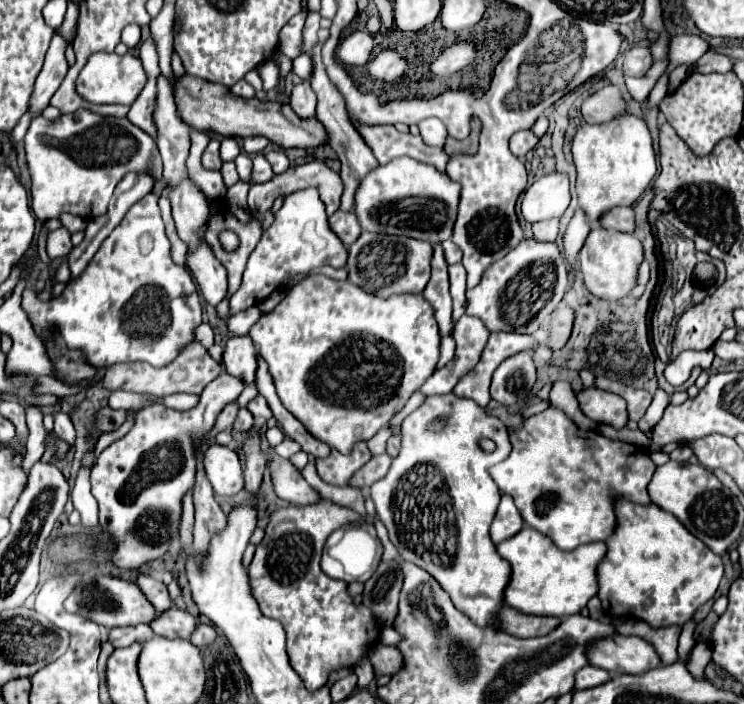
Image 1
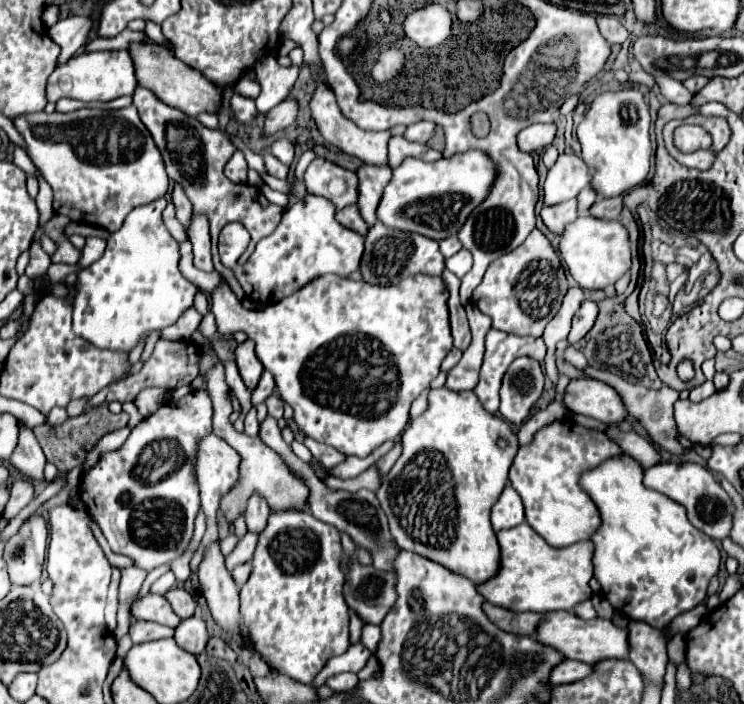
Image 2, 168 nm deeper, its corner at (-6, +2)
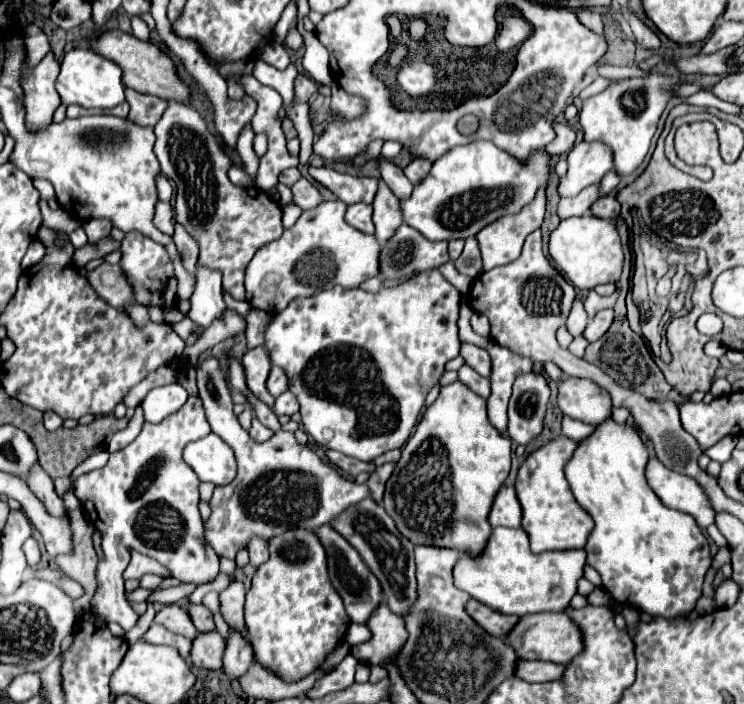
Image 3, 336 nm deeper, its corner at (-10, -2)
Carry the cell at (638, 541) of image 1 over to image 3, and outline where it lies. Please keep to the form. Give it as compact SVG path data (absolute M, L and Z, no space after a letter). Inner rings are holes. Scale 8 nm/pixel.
M612 418L596 426L594 434L576 448L576 454L566 464L566 480L578 504L592 516L594 530L588 536L584 550L588 552L588 566L602 576L602 588L624 606L632 606L640 612L658 618L680 618L694 610L702 596L704 576L712 564L710 544L700 526L690 514L666 508L654 490L644 480L648 464L648 450L636 432L628 424L616 424Z

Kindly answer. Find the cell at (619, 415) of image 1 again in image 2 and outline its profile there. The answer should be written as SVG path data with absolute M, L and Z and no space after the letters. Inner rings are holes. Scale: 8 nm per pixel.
M592 378L570 380L562 400L570 412L590 416L604 424L618 424L628 416L620 396L612 390L612 386Z

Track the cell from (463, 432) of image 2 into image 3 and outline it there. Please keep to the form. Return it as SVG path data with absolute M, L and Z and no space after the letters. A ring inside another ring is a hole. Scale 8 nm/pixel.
M452 382L440 388L438 400L424 410L414 434L402 448L402 458L386 482L386 492L382 506L396 522L396 528L414 546L448 546L460 554L480 554L486 540L492 536L492 526L488 524L488 510L502 488L512 468L512 448L510 440L502 436L486 416L486 400L466 388L462 382Z

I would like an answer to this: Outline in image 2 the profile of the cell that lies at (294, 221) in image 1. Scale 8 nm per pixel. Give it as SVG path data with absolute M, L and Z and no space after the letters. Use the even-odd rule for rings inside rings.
M312 194L284 210L280 226L256 244L248 262L234 266L234 274L244 288L246 298L272 304L328 272L346 278L350 272L358 270L364 252L364 236L338 224L334 214L332 202Z

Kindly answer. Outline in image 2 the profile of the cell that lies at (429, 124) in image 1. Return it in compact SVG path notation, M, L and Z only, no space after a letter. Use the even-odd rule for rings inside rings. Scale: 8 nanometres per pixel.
M416 122L416 124L412 124L412 126L408 126L408 128L406 128L404 138L406 138L406 140L410 140L410 142L426 144L426 142L432 138L434 128L436 128L436 126L434 126L432 122Z

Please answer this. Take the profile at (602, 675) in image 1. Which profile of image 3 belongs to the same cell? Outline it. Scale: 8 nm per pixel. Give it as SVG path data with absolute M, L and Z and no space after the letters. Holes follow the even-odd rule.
M520 660L518 662L518 670L516 676L526 680L526 682L552 682L556 678L560 678L560 674L564 672L562 666L556 666L554 662L528 662L528 660Z

